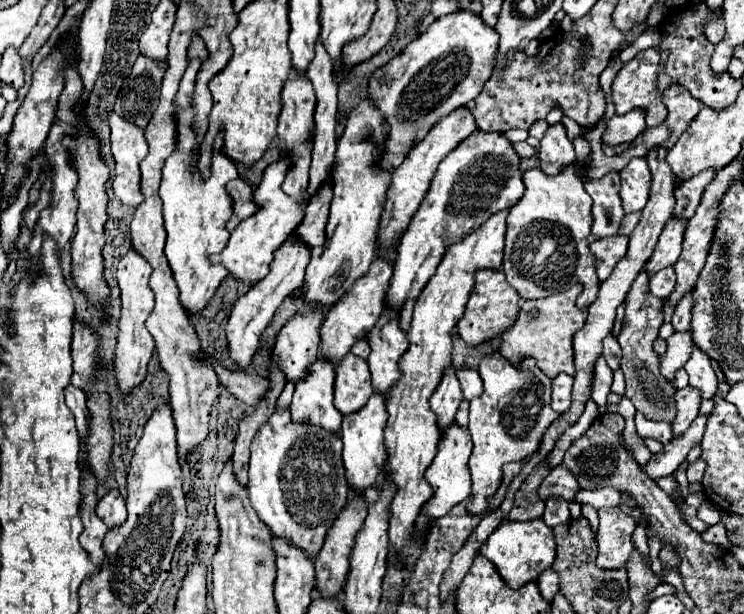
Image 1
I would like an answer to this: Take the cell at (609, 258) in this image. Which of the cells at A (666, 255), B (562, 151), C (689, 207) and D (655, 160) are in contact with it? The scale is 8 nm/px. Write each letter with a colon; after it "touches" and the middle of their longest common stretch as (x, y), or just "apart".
A: apart
B: apart
C: apart
D: touches (618, 261)

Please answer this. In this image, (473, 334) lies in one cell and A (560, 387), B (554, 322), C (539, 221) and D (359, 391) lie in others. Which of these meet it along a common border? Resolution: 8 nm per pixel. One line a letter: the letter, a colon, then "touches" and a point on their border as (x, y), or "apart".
A: apart
B: touches (515, 320)
C: touches (511, 284)
D: apart

